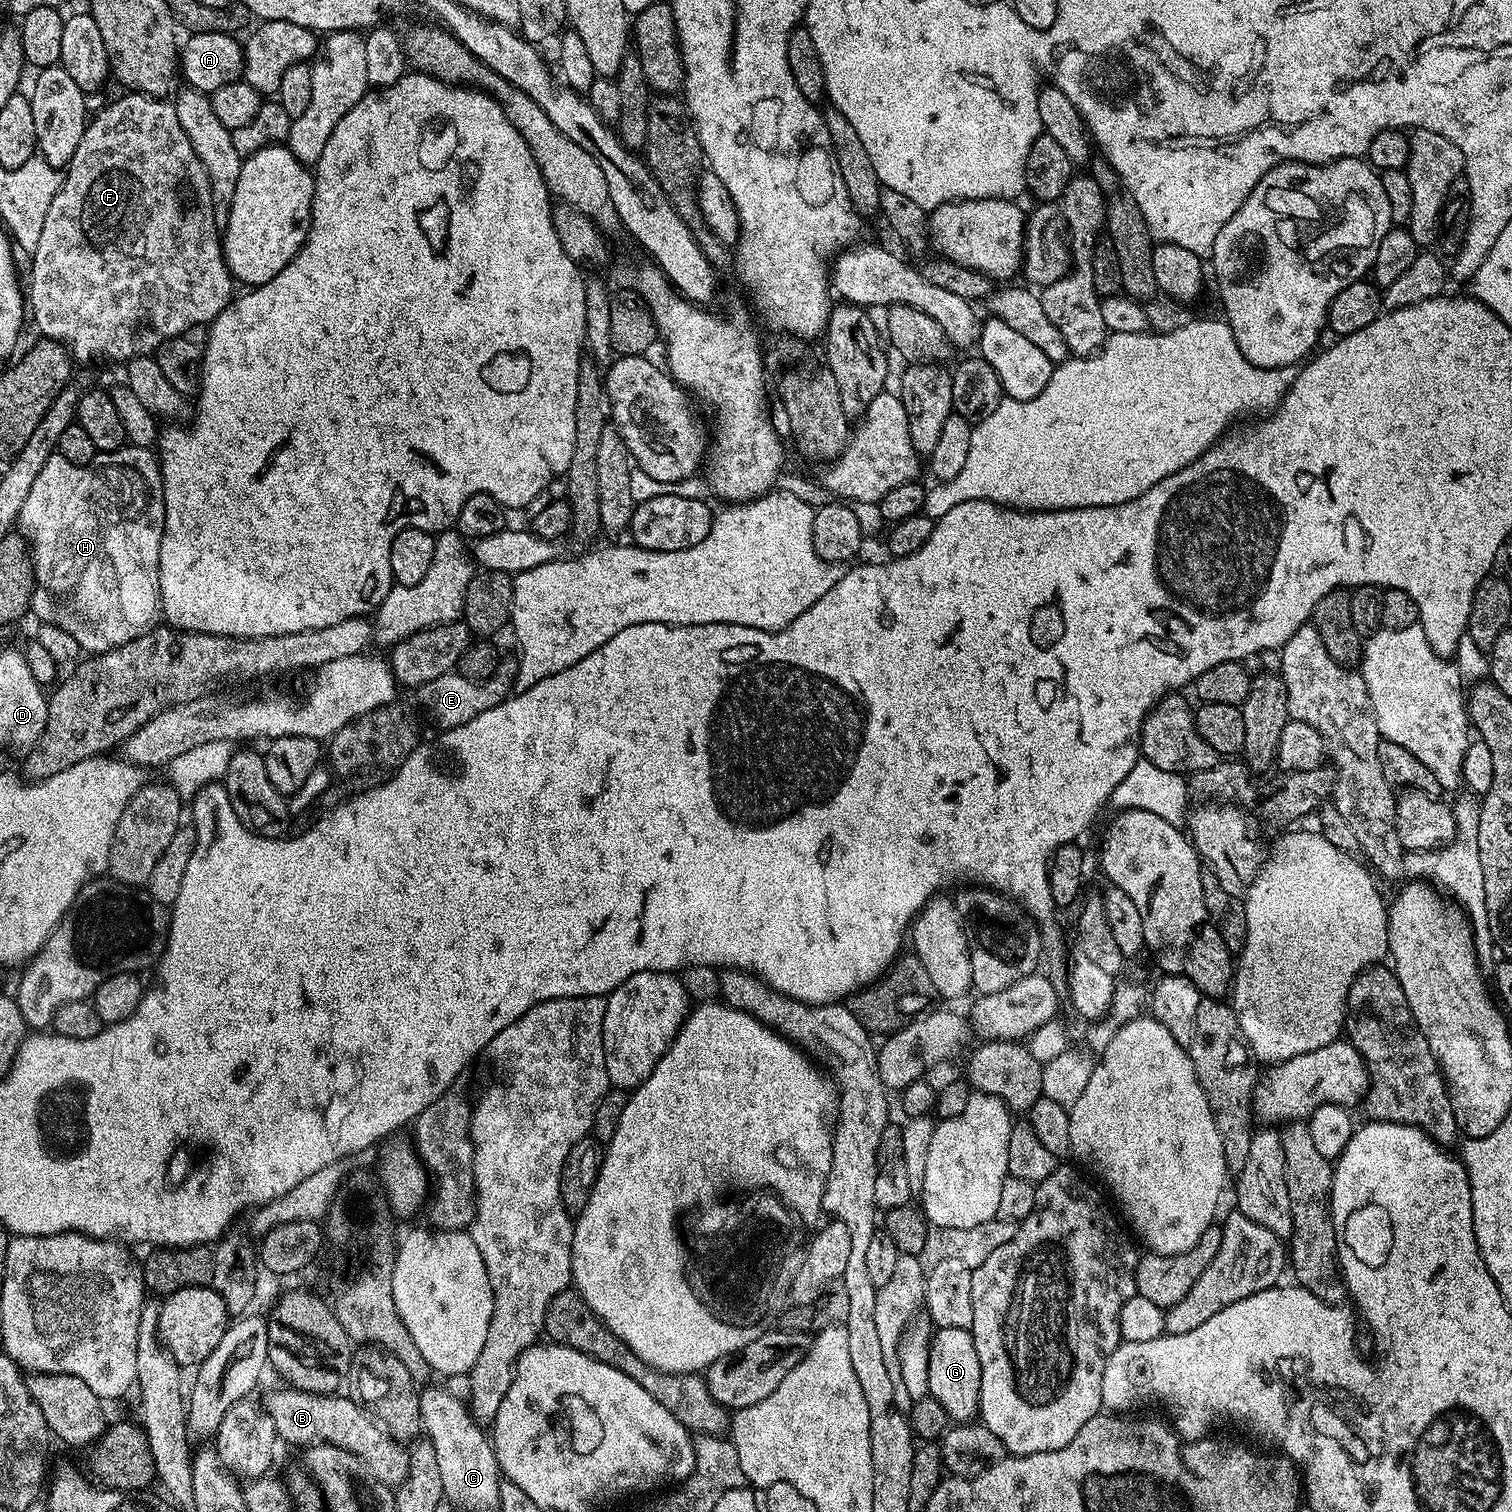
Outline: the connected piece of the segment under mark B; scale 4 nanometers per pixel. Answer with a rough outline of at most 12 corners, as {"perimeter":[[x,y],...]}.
{"perimeter":[[279,1386],[262,1400],[281,1441],[350,1450],[387,1488],[408,1448],[351,1395]]}

